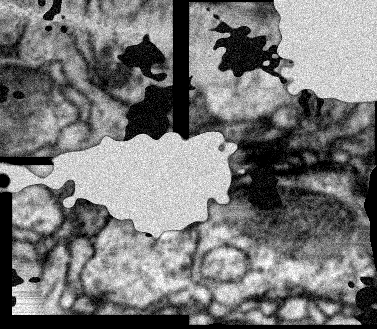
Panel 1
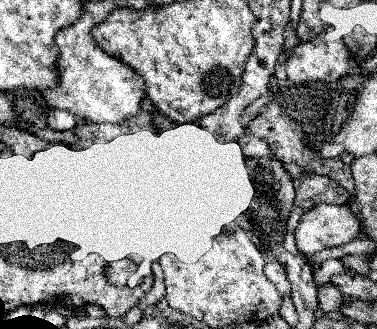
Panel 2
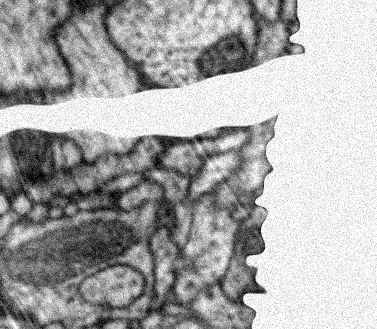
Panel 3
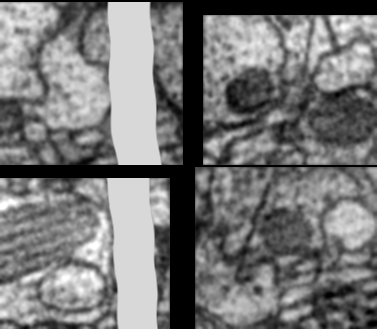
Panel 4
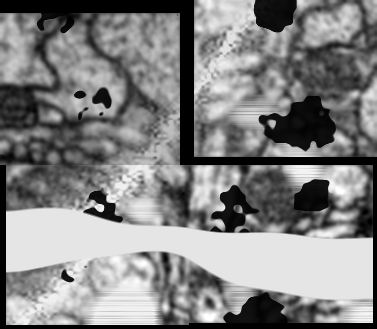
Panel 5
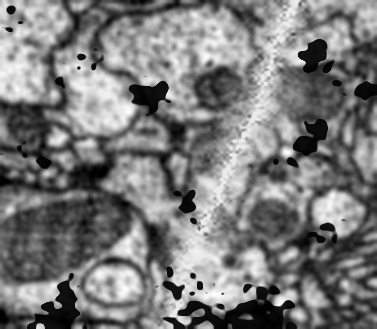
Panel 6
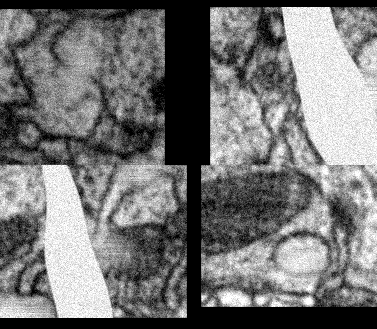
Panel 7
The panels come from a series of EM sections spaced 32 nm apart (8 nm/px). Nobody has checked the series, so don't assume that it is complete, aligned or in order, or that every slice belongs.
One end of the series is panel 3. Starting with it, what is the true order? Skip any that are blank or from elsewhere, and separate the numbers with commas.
3, 5, 4, 6, 7, 1, 2

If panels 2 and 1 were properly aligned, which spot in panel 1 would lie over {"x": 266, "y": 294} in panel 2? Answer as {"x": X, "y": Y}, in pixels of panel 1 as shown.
{"x": 92, "y": 275}

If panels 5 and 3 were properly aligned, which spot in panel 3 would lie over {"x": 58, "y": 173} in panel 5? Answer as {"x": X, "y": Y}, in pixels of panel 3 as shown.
{"x": 60, "y": 235}

